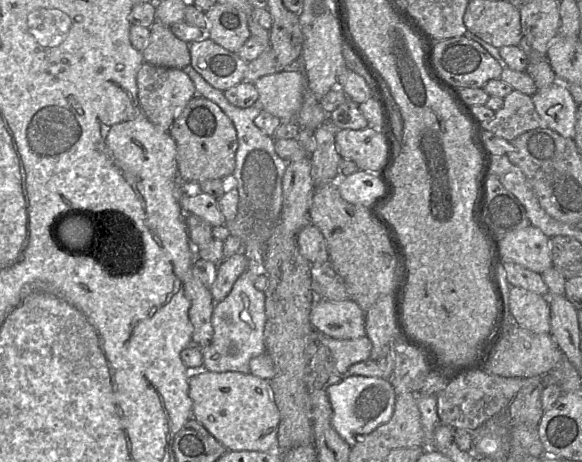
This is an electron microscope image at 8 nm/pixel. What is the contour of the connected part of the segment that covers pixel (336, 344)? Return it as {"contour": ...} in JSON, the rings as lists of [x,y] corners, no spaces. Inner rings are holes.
{"contour":[[[319,333],[319,341],[331,352],[335,367],[341,374],[358,362],[370,358],[372,342],[367,335],[355,339],[336,339]]]}

